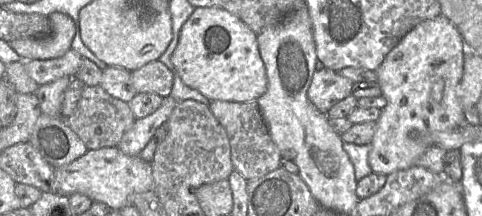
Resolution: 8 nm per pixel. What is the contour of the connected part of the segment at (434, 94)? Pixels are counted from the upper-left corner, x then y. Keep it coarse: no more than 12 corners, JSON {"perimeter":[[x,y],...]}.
{"perimeter":[[445,16],[376,69],[386,106],[368,162],[416,165],[465,123],[463,39]]}

